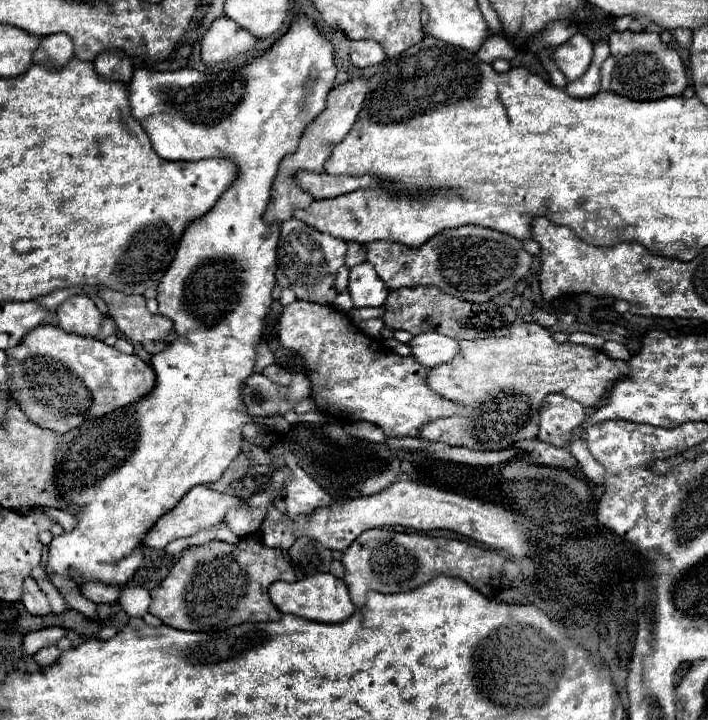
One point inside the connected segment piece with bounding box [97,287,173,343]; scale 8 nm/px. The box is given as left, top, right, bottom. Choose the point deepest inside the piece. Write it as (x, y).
(129, 311)

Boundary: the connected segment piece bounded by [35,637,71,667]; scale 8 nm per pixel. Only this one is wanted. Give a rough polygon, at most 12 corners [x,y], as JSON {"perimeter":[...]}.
{"perimeter":[[63,637],[51,647],[35,653],[35,661],[43,667],[53,665],[71,649],[71,641]]}

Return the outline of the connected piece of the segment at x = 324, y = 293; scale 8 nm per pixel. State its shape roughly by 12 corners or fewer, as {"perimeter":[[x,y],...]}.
{"perimeter":[[281,225],[277,285],[331,305],[347,243]]}

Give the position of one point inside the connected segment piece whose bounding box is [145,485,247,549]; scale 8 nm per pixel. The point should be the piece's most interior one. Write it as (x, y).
(202, 508)

